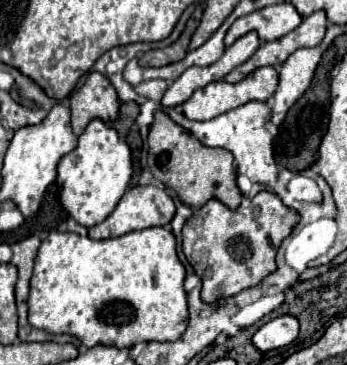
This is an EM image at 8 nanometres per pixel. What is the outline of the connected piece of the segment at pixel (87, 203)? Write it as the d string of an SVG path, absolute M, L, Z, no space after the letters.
M100 119L88 123L86 131L78 139L78 147L62 157L58 163L58 187L62 207L80 223L90 229L92 225L102 223L118 205L132 177L132 157L130 147L120 135L106 127Z

